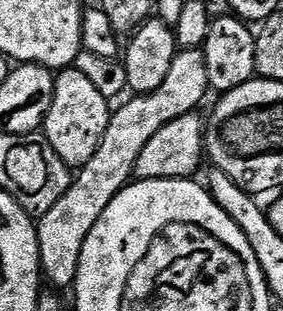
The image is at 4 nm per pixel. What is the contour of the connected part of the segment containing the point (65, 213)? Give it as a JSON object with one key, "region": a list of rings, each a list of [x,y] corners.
{"region":[[[185,48],[173,57],[171,68],[167,72],[167,80],[155,88],[155,92],[144,96],[130,97],[126,106],[121,106],[109,115],[107,132],[101,141],[101,147],[86,166],[76,171],[73,183],[67,192],[51,208],[51,212],[40,215],[36,223],[39,240],[39,256],[41,257],[41,273],[44,281],[53,286],[72,287],[77,281],[79,256],[91,228],[103,216],[107,204],[113,197],[129,185],[133,173],[133,164],[143,150],[147,140],[163,128],[171,120],[179,120],[179,116],[187,116],[198,109],[197,105],[205,98],[205,90],[210,85],[207,68],[204,67],[204,56],[197,48]]]}

